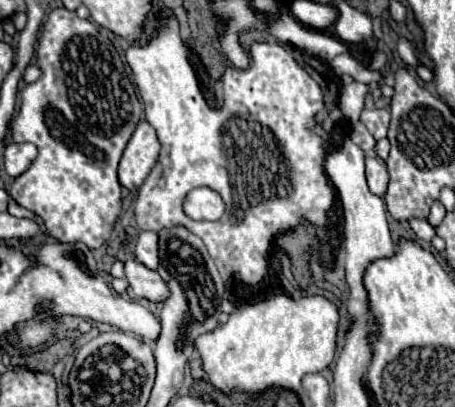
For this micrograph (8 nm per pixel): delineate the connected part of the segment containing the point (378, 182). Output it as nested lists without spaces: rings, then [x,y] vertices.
[[[367,156],[365,158],[365,174],[367,174],[367,184],[369,184],[369,190],[375,194],[375,196],[385,196],[387,192],[387,184],[389,184],[389,174],[387,174],[387,166],[381,158],[377,156]]]

